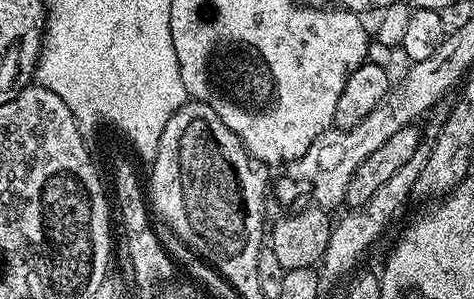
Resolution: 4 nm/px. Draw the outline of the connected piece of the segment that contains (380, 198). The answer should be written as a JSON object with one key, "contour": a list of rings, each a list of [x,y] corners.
{"contour":[[[422,139],[419,147],[415,147],[415,155],[411,155],[411,159],[407,159],[407,163],[403,163],[403,167],[399,167],[399,171],[393,172],[376,189],[375,195],[371,195],[371,199],[367,199],[367,203],[350,208],[349,214],[339,218],[338,221],[336,218],[331,231],[331,239],[327,243],[327,251],[319,262],[322,282],[329,283],[329,281],[339,280],[380,237],[381,232],[392,223],[393,216],[404,207],[405,200],[410,200],[413,197],[415,179],[419,179],[419,174],[427,164],[427,155],[431,155],[431,144],[428,140]]]}

